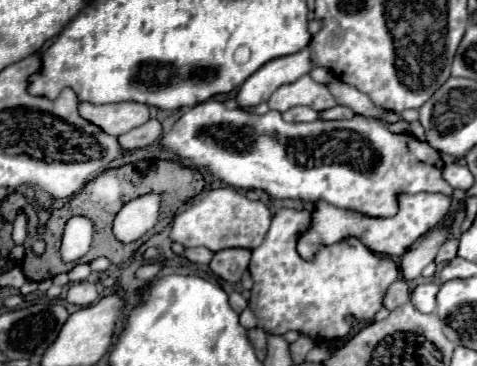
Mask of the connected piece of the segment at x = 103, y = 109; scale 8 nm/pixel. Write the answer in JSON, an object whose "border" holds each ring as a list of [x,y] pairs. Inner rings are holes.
{"border":[[[81,102],[79,112],[89,122],[97,124],[99,128],[103,128],[113,136],[121,136],[149,120],[149,106],[139,102],[117,102],[101,106],[91,102]]]}

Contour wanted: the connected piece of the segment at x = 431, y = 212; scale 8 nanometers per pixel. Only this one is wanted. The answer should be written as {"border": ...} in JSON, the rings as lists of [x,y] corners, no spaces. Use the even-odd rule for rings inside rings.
{"border":[[[417,194],[417,196],[401,196],[399,200],[401,208],[397,212],[397,216],[393,218],[369,218],[369,216],[361,216],[359,212],[349,212],[349,210],[341,210],[341,208],[333,208],[325,202],[317,202],[315,204],[315,212],[313,212],[313,224],[311,228],[301,236],[297,250],[301,254],[301,258],[311,260],[313,254],[317,252],[317,248],[321,248],[323,244],[335,244],[337,240],[343,240],[347,236],[357,236],[369,250],[383,254],[383,256],[401,256],[407,252],[407,248],[425,232],[433,230],[437,226],[437,220],[441,220],[441,216],[445,216],[445,212],[449,212],[451,200],[447,196],[441,194]]]}

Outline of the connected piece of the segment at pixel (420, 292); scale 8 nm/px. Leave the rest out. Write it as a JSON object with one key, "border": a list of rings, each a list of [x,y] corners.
{"border":[[[421,284],[413,290],[411,294],[411,302],[419,312],[431,314],[437,308],[437,292],[439,292],[439,284]]]}

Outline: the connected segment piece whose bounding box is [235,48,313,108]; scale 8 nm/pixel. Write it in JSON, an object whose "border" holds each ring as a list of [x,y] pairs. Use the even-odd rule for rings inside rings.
{"border":[[[309,48],[291,54],[291,56],[283,56],[283,58],[275,58],[271,62],[267,62],[265,66],[261,66],[255,74],[251,74],[247,78],[247,82],[243,82],[237,90],[237,104],[241,108],[253,108],[261,102],[267,102],[269,96],[283,84],[291,84],[295,80],[299,80],[301,76],[309,74],[309,70],[313,68],[311,62],[311,54]]]}

